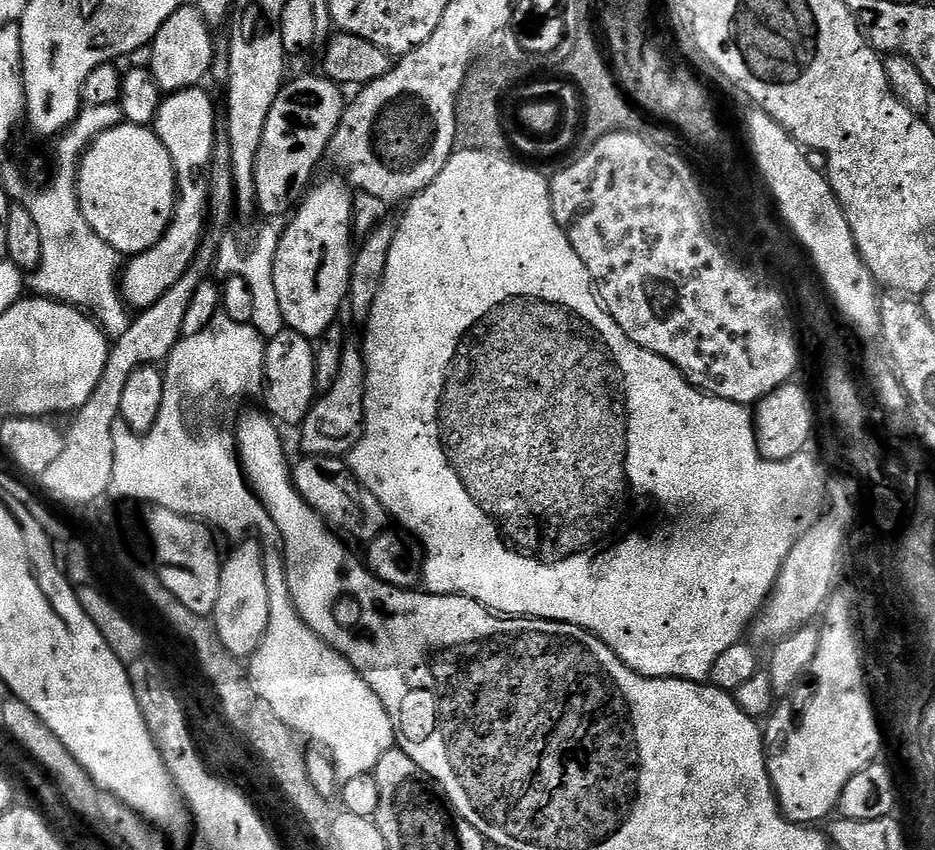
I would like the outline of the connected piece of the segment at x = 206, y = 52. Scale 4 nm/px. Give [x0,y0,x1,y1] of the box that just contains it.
[150,6,216,93]

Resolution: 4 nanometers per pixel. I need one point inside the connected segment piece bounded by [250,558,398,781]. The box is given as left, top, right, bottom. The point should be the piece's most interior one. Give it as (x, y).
(315, 691)

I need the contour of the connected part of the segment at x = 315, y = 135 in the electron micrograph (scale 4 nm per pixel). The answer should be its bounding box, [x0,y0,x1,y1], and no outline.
[256,74,346,217]

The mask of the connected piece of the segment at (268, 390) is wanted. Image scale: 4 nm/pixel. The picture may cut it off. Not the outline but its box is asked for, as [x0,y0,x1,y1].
[262,327,318,426]

